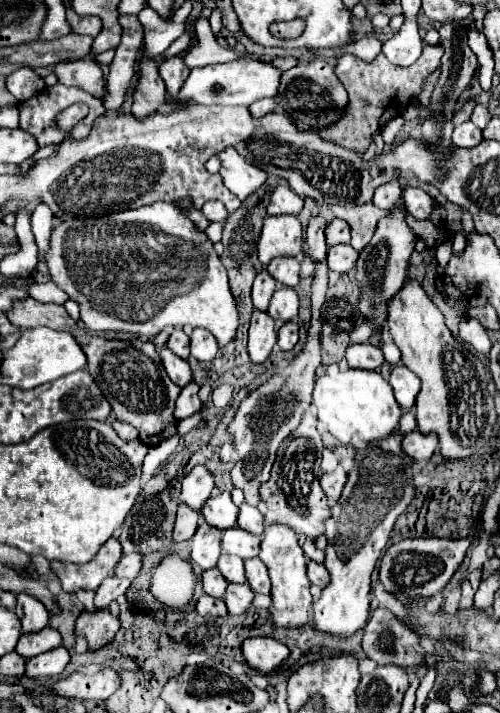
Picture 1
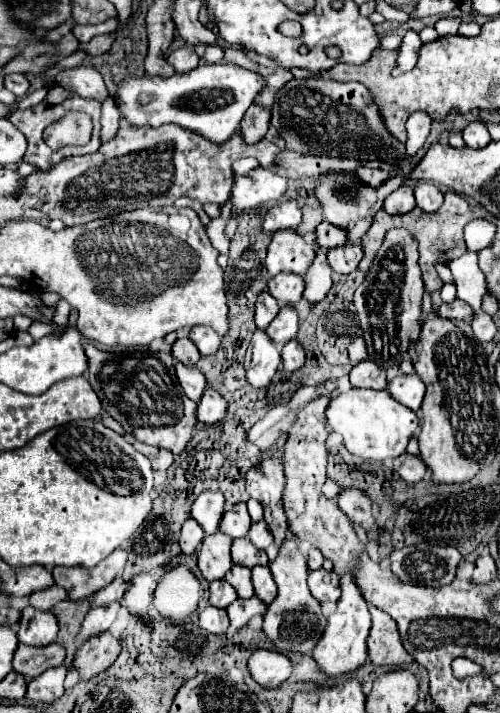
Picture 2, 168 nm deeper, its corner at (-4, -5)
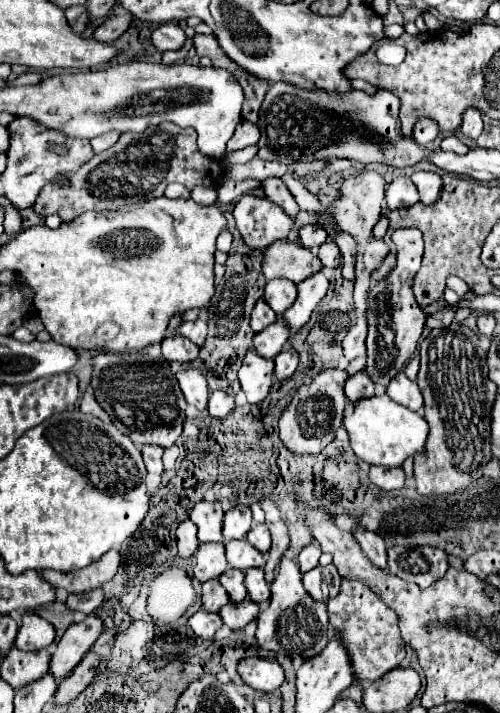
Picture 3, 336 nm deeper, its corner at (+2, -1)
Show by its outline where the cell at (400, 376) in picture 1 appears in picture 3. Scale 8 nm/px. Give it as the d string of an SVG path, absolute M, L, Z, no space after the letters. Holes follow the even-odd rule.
M402 371L390 381L390 385L388 385L388 395L390 395L396 403L408 407L410 411L418 411L418 409L422 407L422 393L420 393L418 385L416 385L414 381L410 381Z

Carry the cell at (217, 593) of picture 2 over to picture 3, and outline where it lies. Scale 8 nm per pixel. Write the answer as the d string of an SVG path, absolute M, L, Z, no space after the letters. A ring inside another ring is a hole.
M212 579L208 583L202 585L202 609L208 613L218 613L224 603L228 603L230 597L228 593L222 589L218 579Z

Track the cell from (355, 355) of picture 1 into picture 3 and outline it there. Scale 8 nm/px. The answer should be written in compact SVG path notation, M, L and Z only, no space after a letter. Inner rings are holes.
M366 371L350 375L350 379L346 381L346 397L350 403L356 403L356 401L360 401L364 397L372 397L372 395L374 395L374 383L366 375Z

